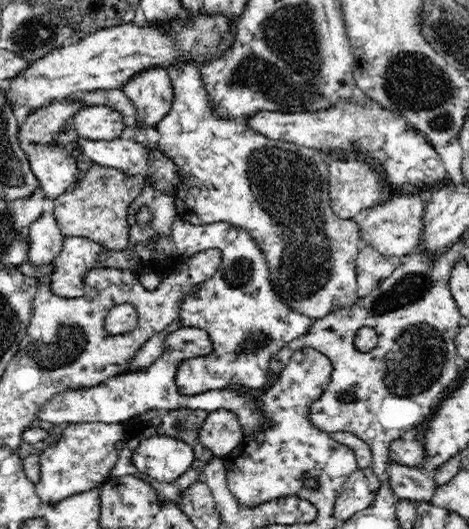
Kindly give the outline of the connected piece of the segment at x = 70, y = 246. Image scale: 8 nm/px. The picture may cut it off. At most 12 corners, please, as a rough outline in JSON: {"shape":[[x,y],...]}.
{"shape":[[65,237],[51,264],[51,290],[60,297],[84,293],[84,277],[97,269],[107,247]]}

